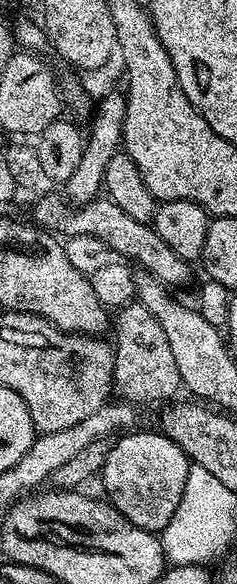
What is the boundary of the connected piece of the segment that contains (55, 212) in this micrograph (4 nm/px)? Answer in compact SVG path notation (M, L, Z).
M61 194L58 195L46 195L35 205L32 219L37 226L66 237L87 235L99 239L115 256L145 269L171 289L182 287L189 281L191 264L172 253L172 249L168 249L168 245L154 232L150 223L132 221L128 213L121 211L113 201L105 197L93 199L90 203L71 205Z

